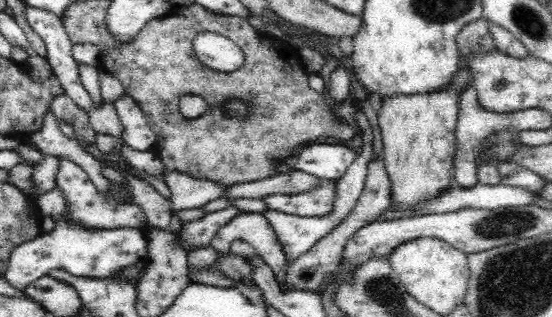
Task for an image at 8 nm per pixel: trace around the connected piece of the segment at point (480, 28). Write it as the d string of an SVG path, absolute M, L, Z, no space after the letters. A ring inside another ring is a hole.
M484 18L472 20L462 26L454 38L454 44L458 49L458 70L452 74L453 78L448 84L442 84L442 88L430 93L396 94L382 97L378 110L378 121L382 131L384 165L391 180L391 204L393 206L401 204L408 210L410 206L418 202L426 202L430 196L434 196L434 192L442 192L442 189L454 185L452 169L457 145L455 127L460 110L460 96L466 87L473 84L469 62L478 53L485 55L498 51L492 33L489 32L489 23Z

